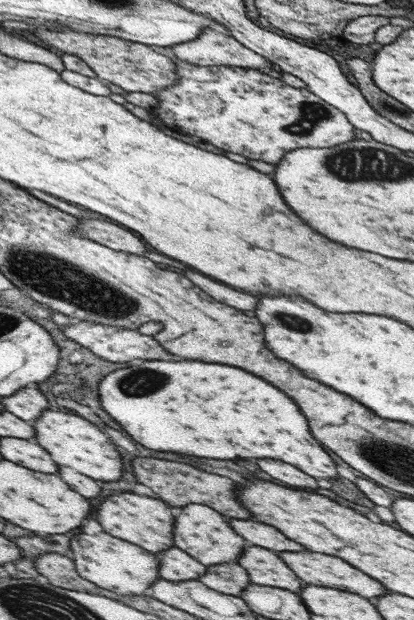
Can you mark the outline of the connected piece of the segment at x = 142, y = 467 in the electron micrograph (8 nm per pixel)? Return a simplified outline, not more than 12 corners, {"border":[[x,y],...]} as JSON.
{"border":[[135,458],[135,478],[171,506],[253,520],[237,484],[189,464]]}

